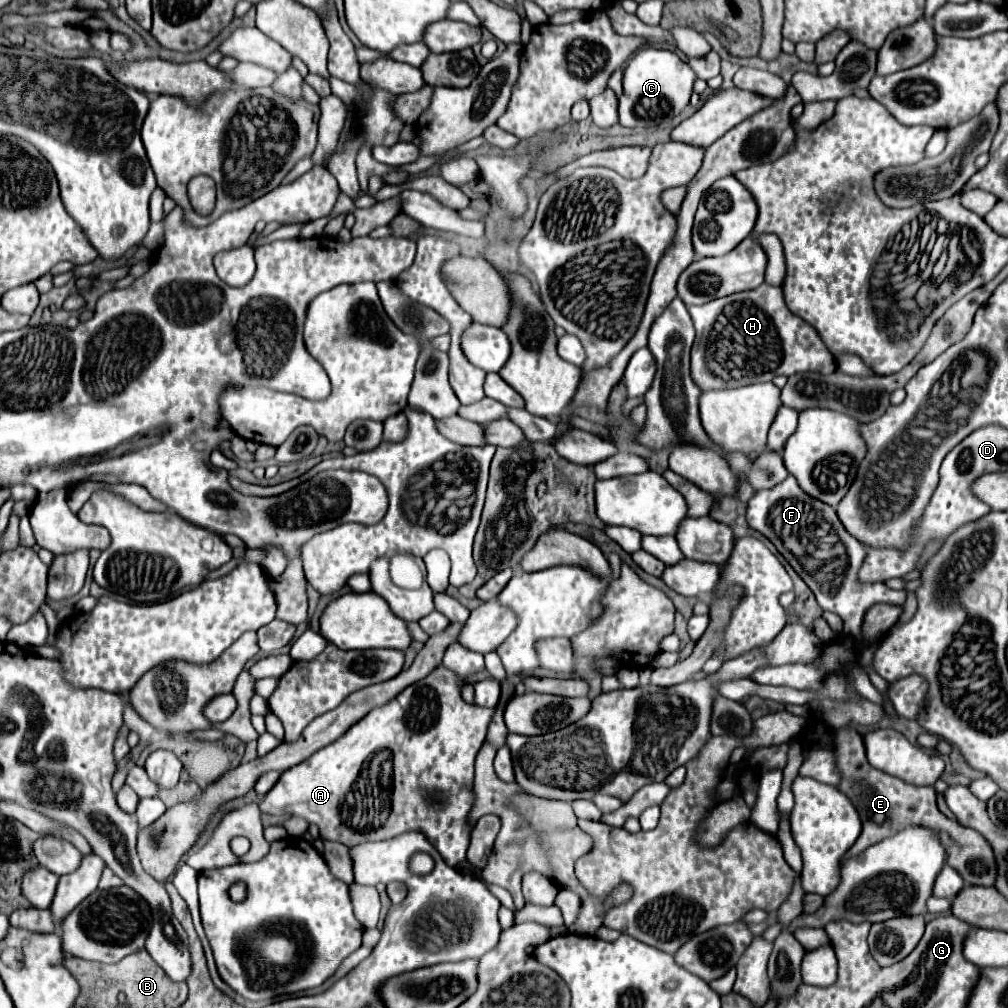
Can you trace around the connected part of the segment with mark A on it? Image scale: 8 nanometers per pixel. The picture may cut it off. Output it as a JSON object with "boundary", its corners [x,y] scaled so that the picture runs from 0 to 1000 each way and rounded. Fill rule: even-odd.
{"boundary":[[[435,660],[425,670],[425,674],[417,674],[415,678],[409,678],[407,682],[403,682],[403,686],[397,686],[395,691],[387,693],[387,697],[383,697],[379,701],[371,701],[371,705],[367,705],[355,717],[351,717],[337,733],[319,741],[317,745],[313,745],[310,751],[306,751],[298,759],[282,765],[278,769],[276,777],[268,783],[268,787],[258,791],[258,805],[266,807],[266,809],[296,809],[296,811],[302,811],[306,816],[313,816],[317,820],[317,828],[321,832],[335,834],[343,840],[351,840],[351,838],[357,838],[357,836],[363,836],[363,834],[381,834],[381,832],[389,832],[389,830],[395,830],[395,828],[405,826],[405,824],[415,824],[415,826],[423,828],[423,832],[435,842],[435,846],[438,848],[442,858],[452,860],[454,856],[458,856],[462,852],[462,842],[464,842],[464,834],[466,834],[466,820],[464,820],[462,811],[464,811],[464,805],[468,803],[468,797],[470,797],[470,787],[468,787],[470,753],[472,753],[472,747],[482,733],[482,721],[486,719],[490,706],[490,703],[486,702],[460,699],[458,697],[458,682],[460,680],[462,680],[462,676],[458,672],[450,670],[450,666]],[[427,791],[437,791],[438,797],[427,795]]]}

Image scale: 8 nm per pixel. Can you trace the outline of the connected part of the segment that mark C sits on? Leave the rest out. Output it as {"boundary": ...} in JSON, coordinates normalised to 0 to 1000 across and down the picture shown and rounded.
{"boundary":[[[637,47],[619,68],[619,92],[615,96],[615,124],[619,126],[651,126],[671,116],[685,100],[690,72],[671,53],[663,49]]]}

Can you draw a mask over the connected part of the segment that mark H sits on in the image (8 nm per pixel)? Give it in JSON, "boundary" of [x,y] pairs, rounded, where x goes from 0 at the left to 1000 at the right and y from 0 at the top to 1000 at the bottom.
{"boundary":[[[756,281],[750,289],[730,291],[716,297],[708,297],[694,305],[683,307],[688,324],[690,324],[690,338],[687,342],[687,358],[685,358],[685,372],[694,388],[704,386],[724,386],[746,382],[754,378],[766,378],[770,372],[788,372],[796,368],[810,368],[815,372],[823,372],[829,368],[827,352],[819,346],[815,336],[812,334],[810,326],[804,324],[798,316],[786,313],[776,297],[776,287]]]}

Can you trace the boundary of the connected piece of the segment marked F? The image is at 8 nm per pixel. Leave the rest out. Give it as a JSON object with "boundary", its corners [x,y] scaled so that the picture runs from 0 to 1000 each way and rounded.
{"boundary":[[[782,471],[776,479],[772,479],[770,483],[766,485],[758,485],[758,487],[752,487],[744,499],[742,499],[742,509],[740,509],[740,515],[742,515],[742,521],[750,527],[754,527],[760,535],[764,535],[768,539],[768,543],[774,547],[774,551],[786,561],[786,564],[798,574],[798,578],[806,584],[806,588],[810,590],[810,596],[815,604],[819,606],[825,606],[829,608],[835,618],[837,618],[837,624],[835,624],[835,634],[841,636],[841,640],[845,642],[851,642],[853,636],[855,636],[855,616],[857,616],[857,610],[859,606],[869,600],[869,598],[883,598],[883,600],[889,600],[889,602],[895,602],[897,596],[899,596],[899,586],[887,586],[887,584],[881,584],[877,578],[853,578],[849,568],[859,553],[859,545],[853,537],[849,537],[837,523],[835,519],[831,517],[831,511],[827,507],[827,503],[812,497],[812,495],[806,495],[804,491],[800,491],[790,475],[786,471]]]}

